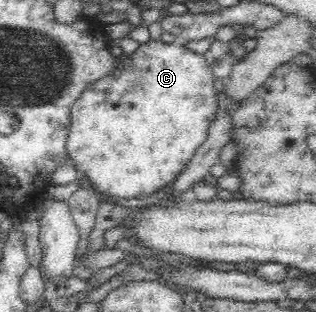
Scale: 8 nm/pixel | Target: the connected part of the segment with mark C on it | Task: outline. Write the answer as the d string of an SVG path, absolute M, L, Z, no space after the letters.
M161 38L149 39L146 43L140 44L137 50L134 50L128 57L121 61L117 68L113 69L111 74L99 78L92 82L87 90L81 93L81 96L73 103L71 110L71 125L69 135L66 142L68 154L75 162L75 168L80 174L88 177L93 186L99 188L103 192L108 192L113 197L121 198L144 198L166 185L169 185L184 170L191 158L197 153L201 144L205 142L211 128L211 122L215 120L218 112L217 91L213 89L214 74L207 64L204 55L195 53L185 46L185 41L176 41L166 43Z

